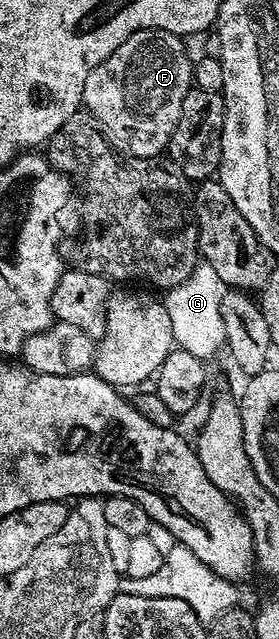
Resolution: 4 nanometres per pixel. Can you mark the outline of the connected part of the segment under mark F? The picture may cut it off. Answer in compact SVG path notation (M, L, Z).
M136 31L88 75L82 105L98 120L115 149L132 157L157 157L169 150L176 123L180 123L184 95L188 95L194 80L186 44L168 31Z

